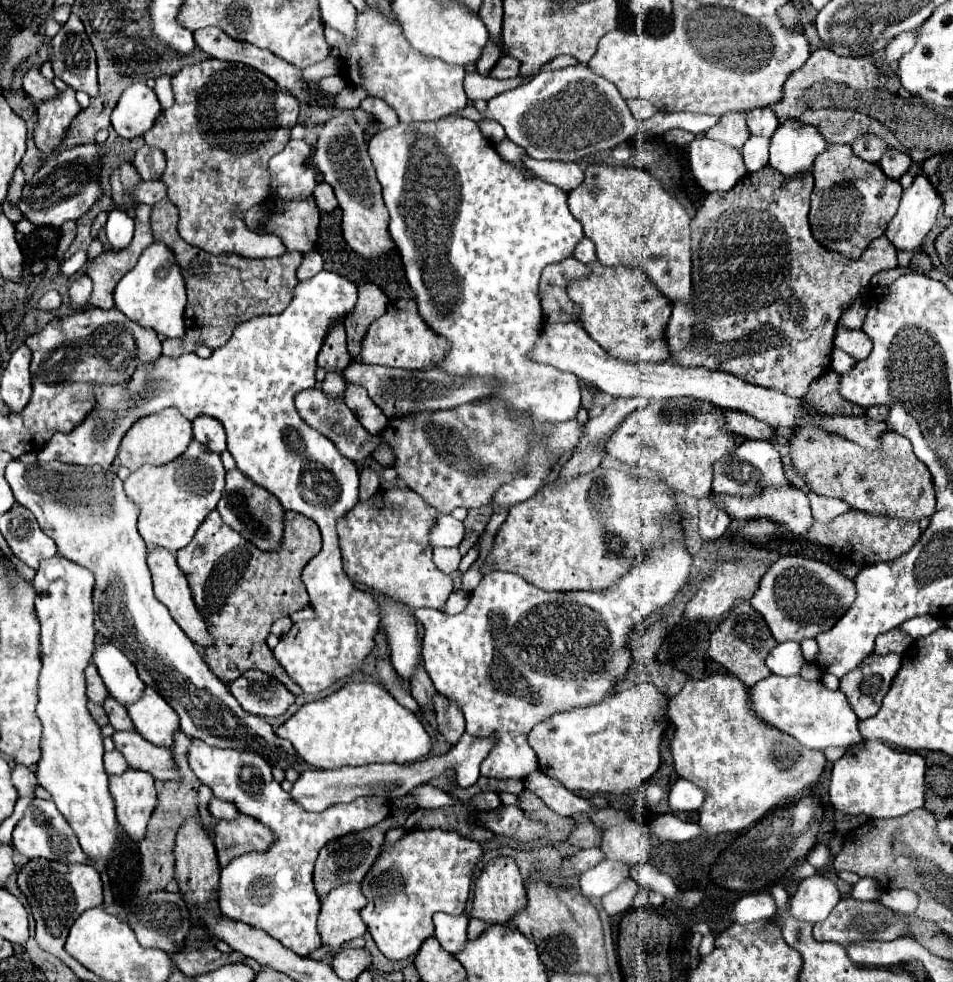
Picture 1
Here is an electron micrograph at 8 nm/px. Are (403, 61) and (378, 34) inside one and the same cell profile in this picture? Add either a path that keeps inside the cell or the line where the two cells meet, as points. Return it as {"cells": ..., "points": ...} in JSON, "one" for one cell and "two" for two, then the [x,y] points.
{"cells":"one","points":[[391,45]]}

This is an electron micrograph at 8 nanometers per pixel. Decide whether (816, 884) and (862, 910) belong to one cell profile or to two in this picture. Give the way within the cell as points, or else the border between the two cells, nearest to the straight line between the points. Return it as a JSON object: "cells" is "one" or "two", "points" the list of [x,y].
{"cells":"two","points":[[812,926],[818,922],[823,922],[831,914],[835,905],[842,899]]}

